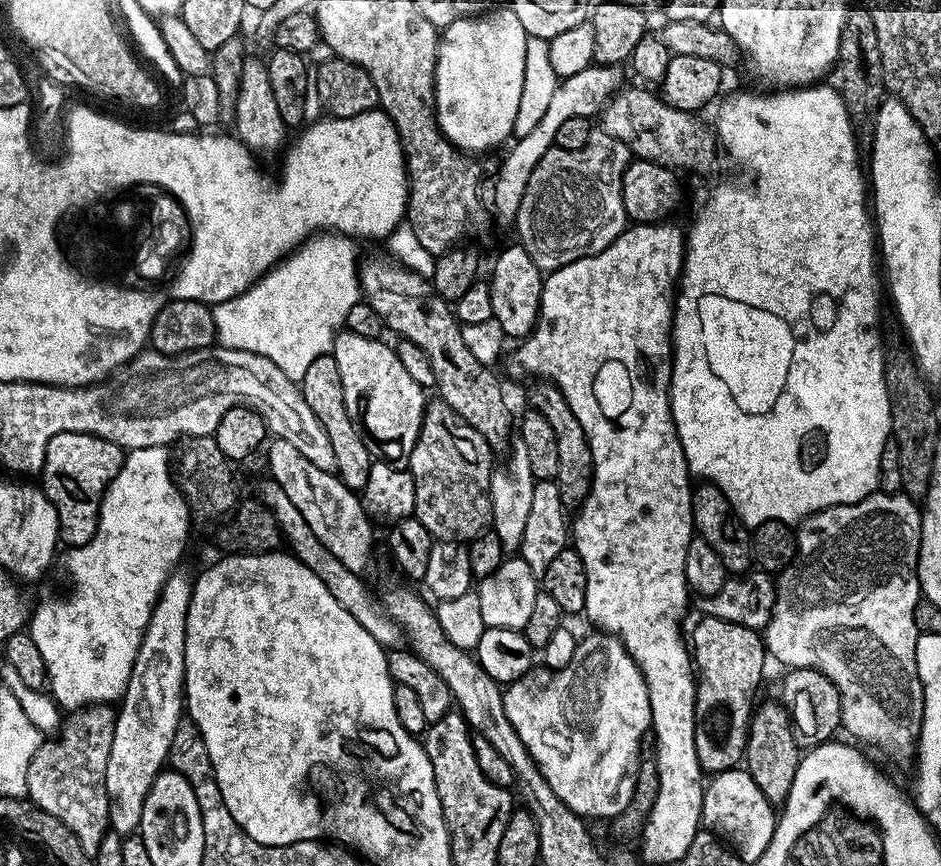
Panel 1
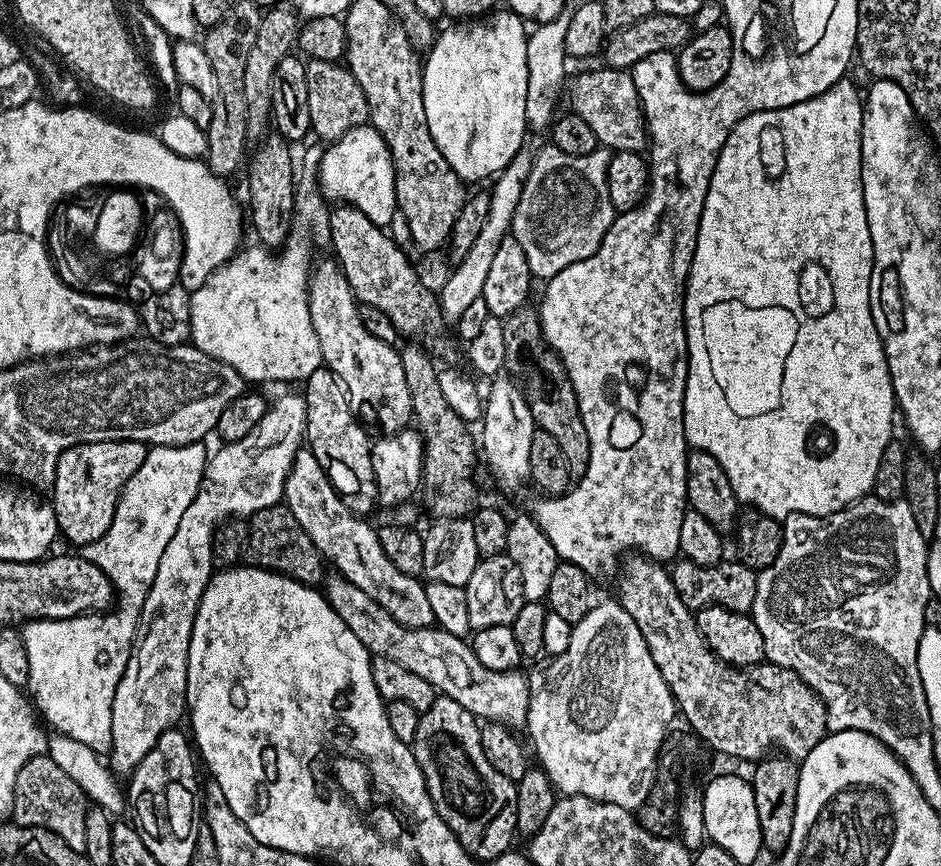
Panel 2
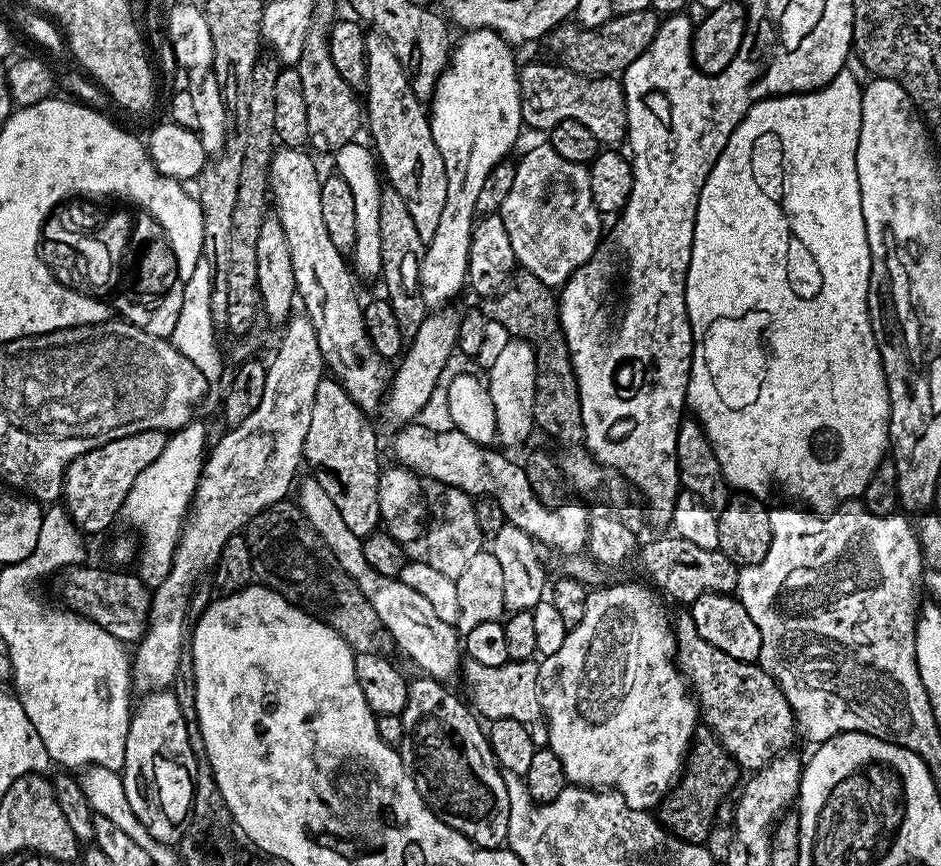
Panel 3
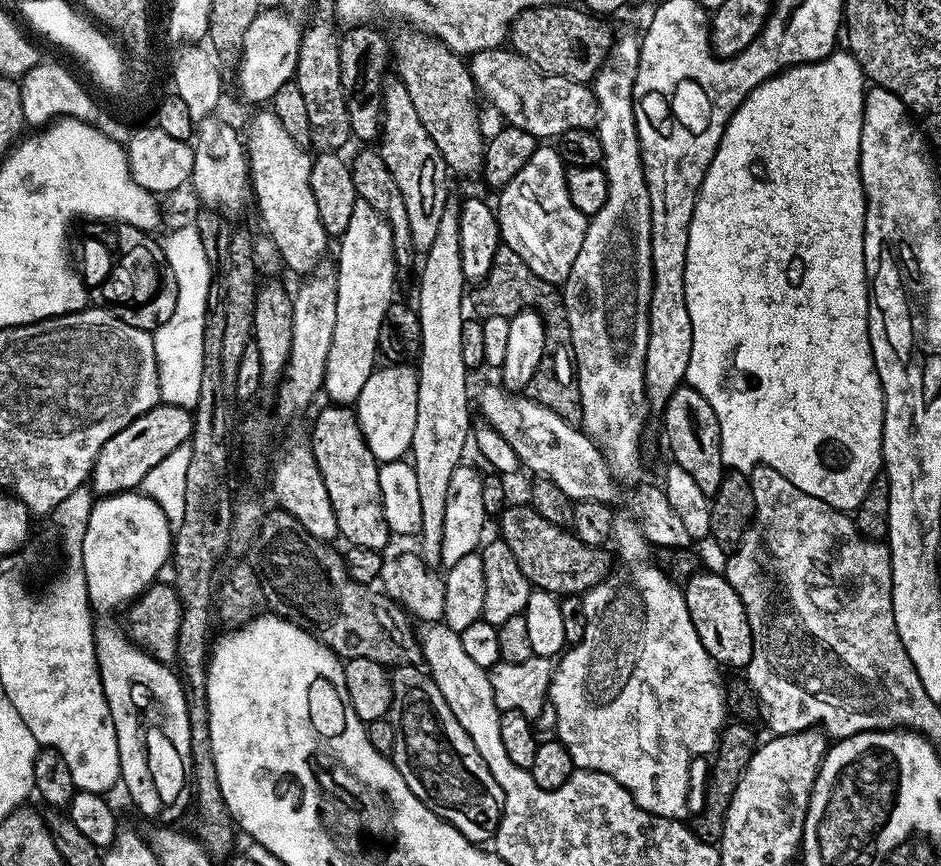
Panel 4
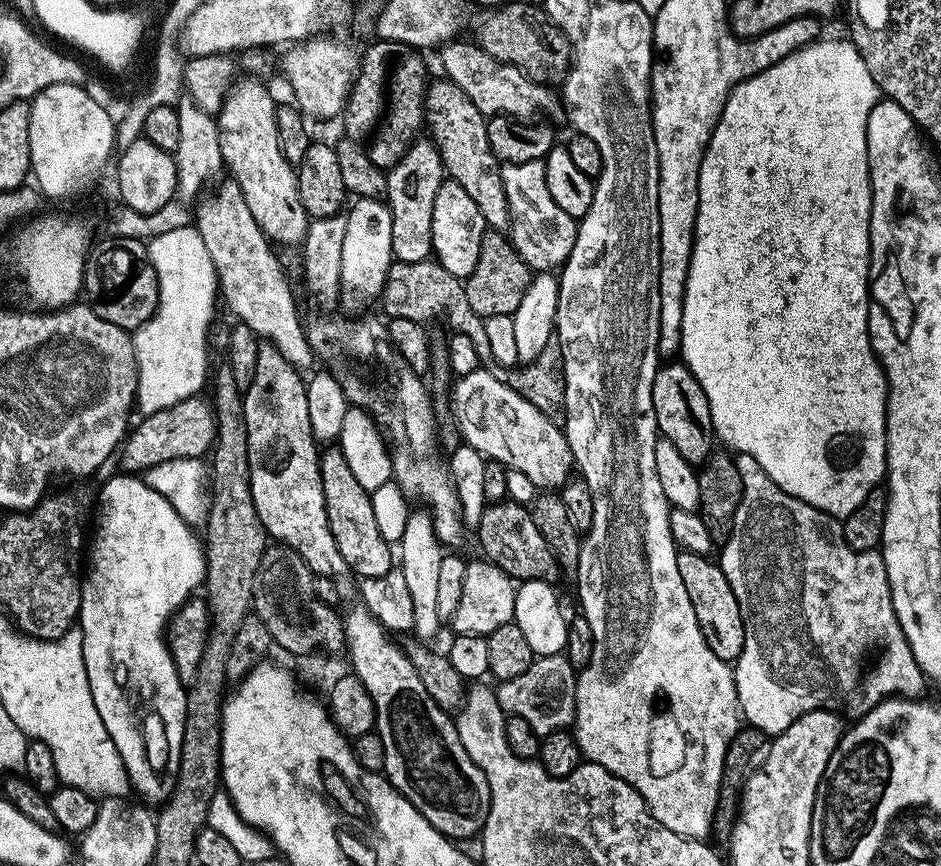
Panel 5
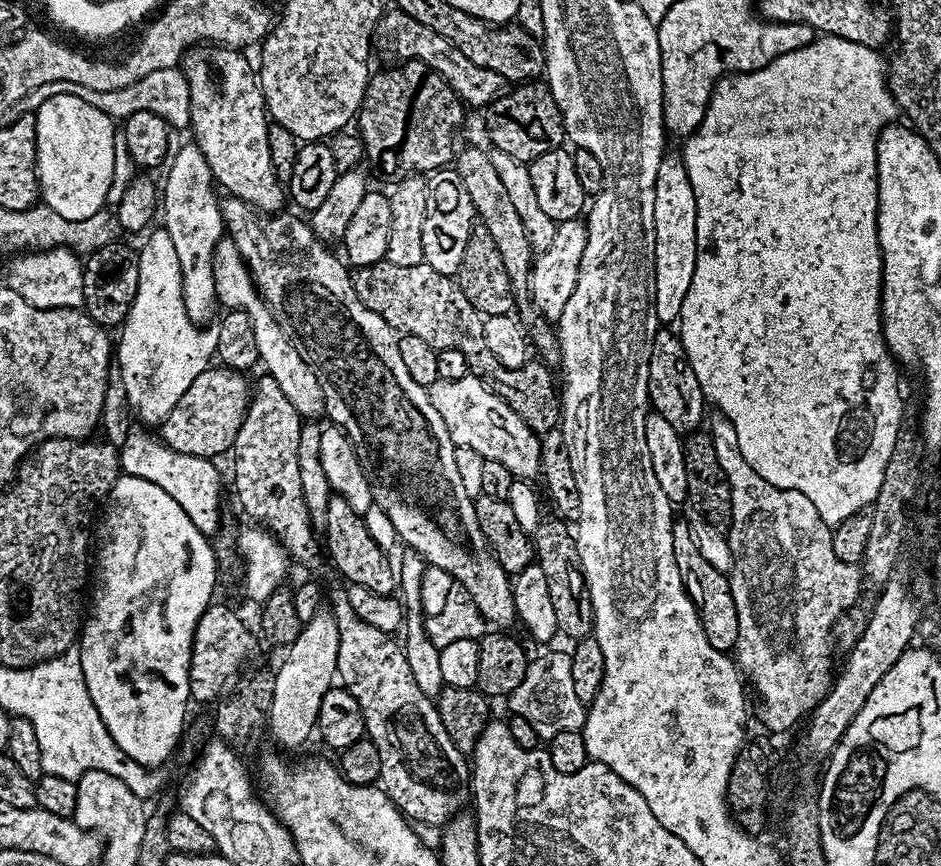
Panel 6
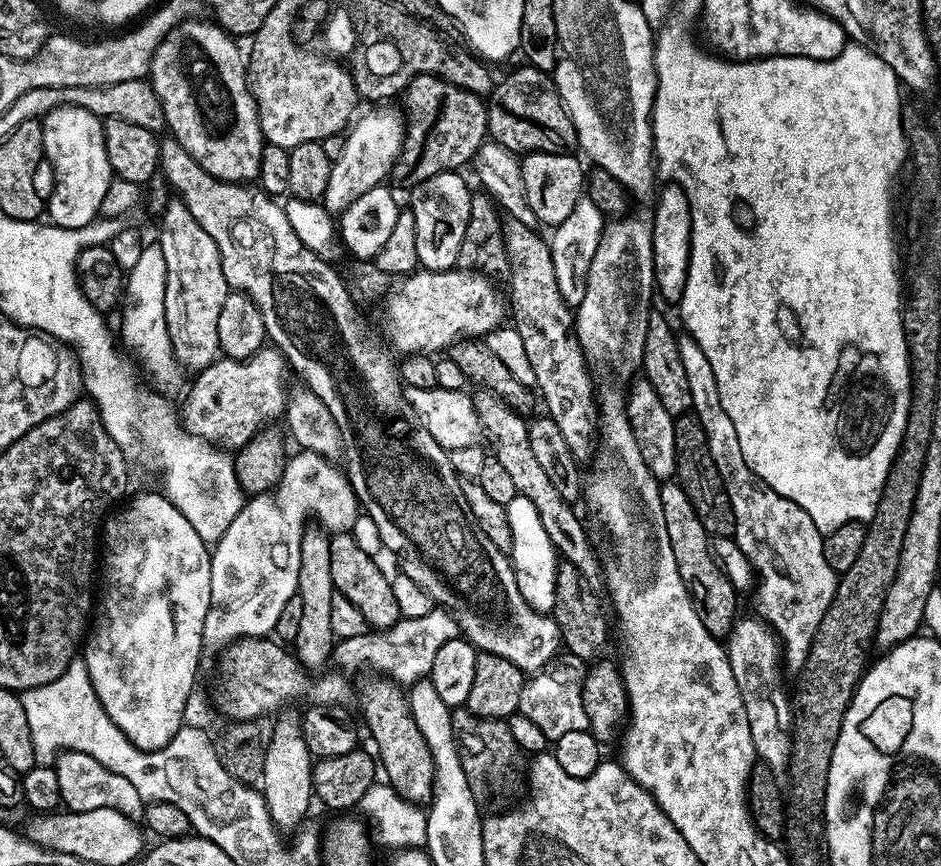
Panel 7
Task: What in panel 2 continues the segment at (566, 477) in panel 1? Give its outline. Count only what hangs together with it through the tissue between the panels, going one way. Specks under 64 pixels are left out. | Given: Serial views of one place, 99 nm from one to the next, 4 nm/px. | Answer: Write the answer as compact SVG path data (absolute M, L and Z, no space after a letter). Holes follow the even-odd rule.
M525 306L514 310L514 314L503 317L503 322L502 338L506 338L505 369L509 373L517 372L512 373L517 377L524 376L522 387L528 397L530 414L539 431L554 434L554 439L558 441L558 447L566 458L569 477L584 476L590 466L590 438L586 434L586 422L582 422L578 398L566 374L566 366L558 358L556 351L544 341L539 311L535 307Z

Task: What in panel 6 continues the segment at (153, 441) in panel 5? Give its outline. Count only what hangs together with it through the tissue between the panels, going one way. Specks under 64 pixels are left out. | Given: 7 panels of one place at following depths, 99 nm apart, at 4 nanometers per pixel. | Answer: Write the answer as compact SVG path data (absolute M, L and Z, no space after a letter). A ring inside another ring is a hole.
M209 366L158 425L158 436L166 447L183 456L217 458L231 449L248 412L250 384L241 373L223 366Z

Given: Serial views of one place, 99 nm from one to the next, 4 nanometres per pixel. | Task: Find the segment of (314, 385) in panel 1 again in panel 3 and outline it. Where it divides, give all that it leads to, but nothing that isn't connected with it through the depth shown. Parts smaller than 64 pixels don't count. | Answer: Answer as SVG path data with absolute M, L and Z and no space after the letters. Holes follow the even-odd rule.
M325 378L318 382L318 390L314 390L314 410L310 410L310 426L306 430L304 460L307 467L308 464L312 467L311 475L322 486L322 490L326 490L334 506L338 506L350 530L354 530L354 534L361 538L371 536L382 524L378 502L382 463L380 464L380 452L376 449L376 432L368 420L371 419L352 401L339 380Z

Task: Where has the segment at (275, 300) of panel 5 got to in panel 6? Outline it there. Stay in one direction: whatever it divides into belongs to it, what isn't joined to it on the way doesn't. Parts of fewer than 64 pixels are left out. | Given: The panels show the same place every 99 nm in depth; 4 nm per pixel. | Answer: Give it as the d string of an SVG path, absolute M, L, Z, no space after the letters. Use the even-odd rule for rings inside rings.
M231 238L221 239L216 245L216 252L212 256L212 269L214 270L214 282L216 283L216 299L228 310L245 312L254 326L254 342L258 342L258 354L260 364L267 375L278 382L278 390L290 398L290 403L294 405L294 410L302 418L320 418L325 415L324 395L322 386L318 386L318 378L314 370L302 358L300 349L292 342L288 336L277 326L276 319L272 317L272 312L264 303L257 285L254 283L252 273L249 272L247 264L240 259L240 253L236 251L236 244Z

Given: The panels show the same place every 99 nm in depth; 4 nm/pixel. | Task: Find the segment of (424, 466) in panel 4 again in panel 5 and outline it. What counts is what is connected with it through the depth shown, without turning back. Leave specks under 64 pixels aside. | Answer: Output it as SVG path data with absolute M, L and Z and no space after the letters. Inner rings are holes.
M413 511L406 522L406 530L398 541L398 568L405 575L407 589L413 603L414 632L420 635L421 637L417 637L424 642L432 642L428 640L434 639L436 631L442 627L438 614L438 566L442 566L444 557L445 553L436 536L431 515L427 511Z

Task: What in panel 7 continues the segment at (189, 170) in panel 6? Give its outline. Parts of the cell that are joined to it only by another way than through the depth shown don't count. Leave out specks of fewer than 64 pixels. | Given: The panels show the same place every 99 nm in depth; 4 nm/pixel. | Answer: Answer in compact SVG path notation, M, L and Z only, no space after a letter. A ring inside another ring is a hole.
M172 198L164 217L160 220L160 239L158 245L166 262L165 272L165 324L169 330L169 338L172 343L173 354L179 367L189 368L192 374L201 372L206 366L221 355L218 342L218 313L222 310L222 302L226 302L226 294L229 292L228 283L222 270L220 251L210 234L202 230L198 218L190 214L190 210L184 205L183 199Z

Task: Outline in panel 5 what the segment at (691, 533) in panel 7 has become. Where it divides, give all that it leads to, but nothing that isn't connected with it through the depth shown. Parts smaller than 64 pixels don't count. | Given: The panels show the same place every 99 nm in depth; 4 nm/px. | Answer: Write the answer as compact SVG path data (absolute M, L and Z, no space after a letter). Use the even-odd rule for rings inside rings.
M677 551L678 574L682 574L682 582L686 582L686 594L690 594L690 602L694 606L694 614L698 618L698 626L706 638L706 646L718 654L718 658L734 662L742 654L744 645L744 623L738 606L738 598L734 598L734 590L730 590L730 582L726 582L726 574L722 574L719 563L708 556L699 556L693 552Z

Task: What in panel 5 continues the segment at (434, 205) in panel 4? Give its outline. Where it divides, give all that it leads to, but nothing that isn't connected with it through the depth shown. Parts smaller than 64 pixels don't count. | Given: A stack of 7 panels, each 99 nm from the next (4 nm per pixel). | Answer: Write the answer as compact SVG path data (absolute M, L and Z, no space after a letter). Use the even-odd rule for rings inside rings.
M428 138L413 140L398 163L386 172L388 188L386 203L392 209L392 254L397 261L422 263L433 255L432 219L434 218L434 194L446 179L440 152Z

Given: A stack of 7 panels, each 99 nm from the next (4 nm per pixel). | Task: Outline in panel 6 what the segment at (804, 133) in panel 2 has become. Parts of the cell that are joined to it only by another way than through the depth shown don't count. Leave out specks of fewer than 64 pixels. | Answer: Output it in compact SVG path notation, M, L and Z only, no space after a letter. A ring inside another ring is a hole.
M821 35L821 36L820 36L820 37L819 37L819 38L816 38L816 39L813 39L813 41L812 41L812 43L811 43L811 44L807 44L807 45L806 45L806 46L802 46L802 47L801 47L801 48L799 48L799 49L798 49L798 50L794 50L794 51L793 51L793 52L791 52L791 53L790 53L790 54L782 54L782 55L781 55L781 56L779 56L779 58L778 58L778 59L777 59L777 60L775 60L775 61L774 61L774 62L770 62L770 63L769 63L769 64L768 64L768 65L766 65L766 67L764 67L764 68L759 68L759 69L758 69L758 70L754 70L754 71L753 71L753 72L738 72L738 73L735 73L735 74L729 74L729 75L727 75L727 76L725 76L725 77L724 77L724 79L722 79L722 80L720 80L720 81L718 81L718 83L717 83L717 84L716 84L716 87L715 87L715 88L713 88L713 89L712 89L712 96L711 96L711 98L710 98L710 99L708 99L708 109L707 109L707 110L706 110L706 114L705 114L705 115L704 115L704 117L703 117L703 118L702 118L702 122L701 122L701 123L700 123L700 125L698 125L698 127L696 127L696 130L695 130L695 132L693 132L693 133L692 133L692 135L691 135L691 136L689 136L689 137L687 137L687 139L685 139L685 140L684 140L684 141L683 141L683 144L684 144L684 152L683 152L683 151L682 151L682 159L683 159L683 162L684 162L684 165L685 165L685 166L686 166L686 174L690 174L690 186L694 186L694 202L695 202L695 203L696 203L696 265L695 265L695 266L694 266L694 278L693 278L693 279L692 279L692 281L691 281L691 282L690 282L690 290L686 290L686 302L682 302L682 310L681 310L681 311L680 311L680 319L679 319L679 321L678 321L678 335L679 335L679 337L680 337L680 341L681 341L681 342L682 342L682 346L683 346L683 347L684 347L684 349L685 349L685 350L686 350L686 354L687 354L687 355L688 355L688 361L689 361L689 362L690 362L690 366L691 366L691 367L692 367L692 369L693 369L693 370L694 370L694 374L695 374L695 375L696 375L696 377L697 377L697 378L698 378L698 382L699 382L699 383L700 383L700 385L701 385L701 386L702 386L702 390L703 390L703 391L704 391L704 399L705 399L705 401L707 401L707 403L708 403L708 404L709 404L709 405L711 405L711 407L712 407L712 404L713 404L713 406L714 406L714 407L716 407L716 409L715 409L715 411L716 411L716 412L717 412L717 413L719 413L719 415L721 415L721 416L724 416L724 417L725 417L725 418L727 418L727 419L728 419L728 421L729 421L729 422L730 422L730 426L734 426L734 434L738 434L738 450L739 450L739 451L740 451L740 453L741 453L741 454L742 454L742 458L746 458L746 462L750 462L750 466L754 466L754 470L758 470L758 474L762 474L762 478L766 478L766 482L770 482L770 483L771 483L771 484L773 484L773 485L774 485L774 486L778 486L778 487L779 487L779 488L785 488L785 489L786 489L786 490L798 490L798 491L799 491L799 492L801 492L801 493L802 493L802 494L806 494L806 498L810 498L810 502L814 502L814 510L818 510L818 514L819 514L819 515L820 515L820 517L821 517L821 518L823 518L823 520L824 520L824 521L826 521L826 523L827 523L827 524L829 524L829 525L830 525L830 526L835 526L835 524L837 524L837 523L838 523L838 522L842 522L842 521L843 521L843 520L845 520L845 519L846 519L846 518L850 518L850 514L854 514L854 513L855 513L855 512L863 512L863 511L865 511L865 509L867 509L867 508L868 508L868 507L869 507L869 505L871 505L871 503L872 503L872 501L873 501L873 500L875 500L875 499L876 499L876 495L877 495L877 494L878 494L878 486L882 486L882 474L886 474L886 462L890 462L890 454L891 454L891 453L892 453L892 451L893 451L893 450L894 450L894 442L895 442L895 441L896 441L896 439L897 439L897 438L898 438L898 430L899 430L899 429L900 429L900 426L901 426L901 423L902 423L902 421L903 421L903 420L904 420L904 419L905 419L905 416L904 416L904 400L903 400L903 398L902 398L902 397L900 397L900 376L899 376L899 374L898 374L898 373L896 373L896 371L898 371L898 365L897 365L897 363L896 363L896 361L895 361L895 360L893 360L893 358L892 358L892 353L891 353L891 352L889 352L889 350L888 350L888 347L887 347L887 346L886 346L886 342L885 342L885 341L884 341L884 330L883 330L883 327L882 327L882 325L881 325L881 323L880 323L880 279L881 279L881 278L882 278L882 274L883 274L883 273L884 273L884 267L883 267L883 266L882 266L882 254L881 254L881 253L880 253L880 243L879 243L879 242L878 242L878 226L877 226L877 225L876 225L876 211L877 211L877 210L878 210L878 178L877 178L877 177L876 177L876 143L877 143L877 142L878 142L878 138L879 138L879 137L880 137L880 132L881 132L881 130L882 130L882 129L884 129L884 127L885 127L885 126L887 126L887 125L888 125L888 124L889 124L889 123L890 123L890 122L892 122L892 121L895 121L895 120L896 120L896 119L897 119L897 116L898 116L898 109L897 109L897 107L896 107L896 99L894 99L894 98L893 98L893 96L892 96L892 93L891 93L891 92L889 92L889 90L888 90L888 85L887 85L887 83L886 83L886 64L885 64L885 61L884 61L884 60L883 60L883 59L882 59L882 60L881 60L881 61L880 61L880 55L881 55L881 53L880 53L880 52L879 52L879 51L877 51L877 49L875 49L875 48L867 48L867 47L866 47L866 46L862 46L862 45L861 45L861 44L859 44L859 43L858 43L858 42L850 42L850 41L849 41L849 40L847 40L847 39L846 39L846 38L838 38L838 37L837 37L837 36L826 36L826 35Z

